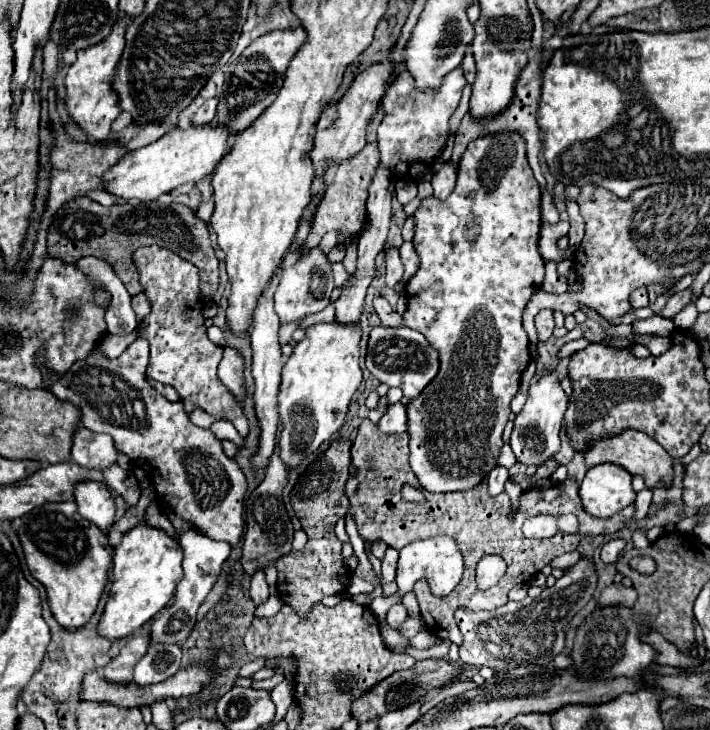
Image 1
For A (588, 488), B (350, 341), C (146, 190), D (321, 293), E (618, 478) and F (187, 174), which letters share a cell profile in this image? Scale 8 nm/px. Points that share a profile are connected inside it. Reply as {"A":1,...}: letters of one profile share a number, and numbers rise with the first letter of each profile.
{"A":1,"B":2,"C":3,"D":4,"E":1,"F":3}

